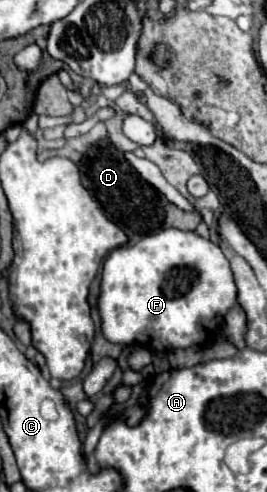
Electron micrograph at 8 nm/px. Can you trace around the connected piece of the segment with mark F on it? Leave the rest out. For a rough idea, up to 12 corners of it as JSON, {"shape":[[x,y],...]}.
{"shape":[[167,228],[115,248],[109,342],[207,344],[237,288],[221,248]]}

